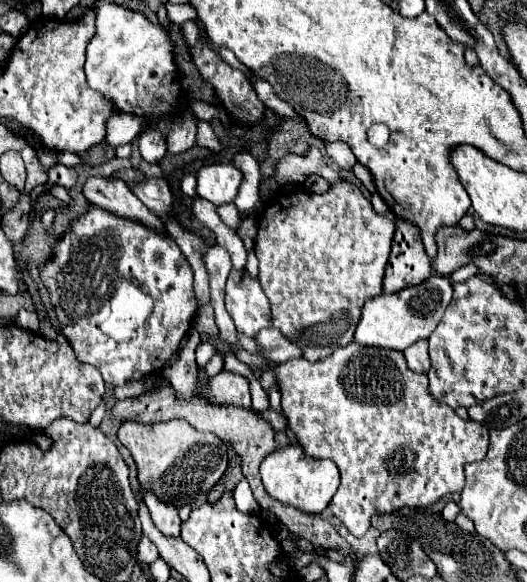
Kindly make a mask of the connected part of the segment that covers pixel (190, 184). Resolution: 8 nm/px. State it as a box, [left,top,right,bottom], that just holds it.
[180,173,196,197]

